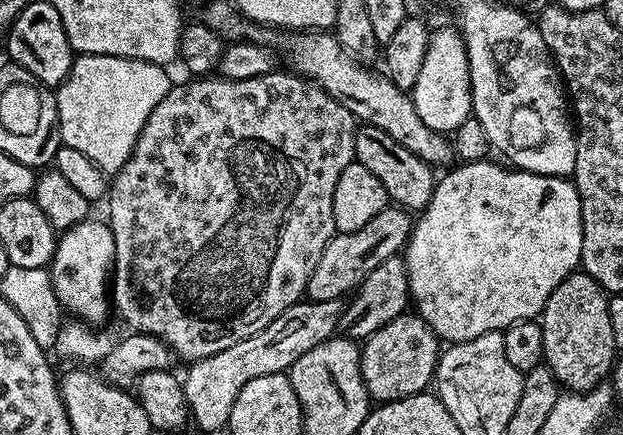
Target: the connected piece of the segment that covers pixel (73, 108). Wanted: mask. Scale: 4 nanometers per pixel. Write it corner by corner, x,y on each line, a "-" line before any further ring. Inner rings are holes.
77,54
71,72
55,90
60,141
95,160
105,175
117,174
127,164
143,124
147,124
147,116
167,96
171,85
169,72
164,66
143,60

